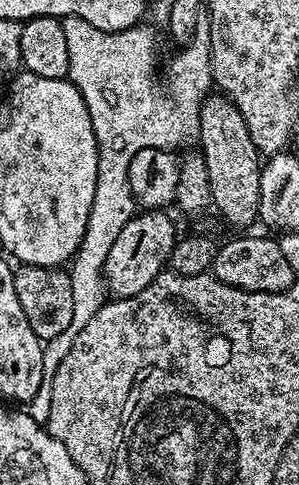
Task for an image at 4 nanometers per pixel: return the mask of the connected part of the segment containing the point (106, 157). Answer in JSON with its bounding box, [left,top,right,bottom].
[39,17,214,407]

